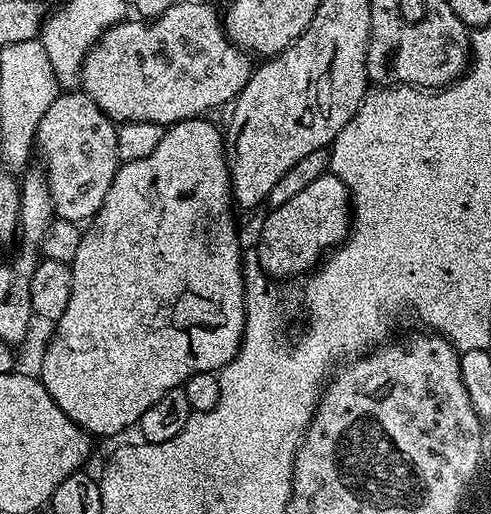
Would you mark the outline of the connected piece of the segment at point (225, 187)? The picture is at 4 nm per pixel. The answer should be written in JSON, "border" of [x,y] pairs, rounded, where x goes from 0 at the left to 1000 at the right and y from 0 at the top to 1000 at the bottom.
{"border":[[[424,228],[373,232],[369,239],[352,239],[328,261],[322,282],[297,305],[246,315],[232,337],[232,352],[224,352],[224,375],[216,375],[216,391],[200,407],[200,414],[169,444],[163,475],[151,492],[145,512],[147,560],[143,562],[143,593],[134,593],[134,609],[112,623],[114,646],[81,698],[77,735],[110,772],[118,796],[143,811],[171,839],[189,850],[202,846],[244,846],[259,831],[275,833],[283,825],[289,804],[356,753],[373,753],[389,730],[413,722],[446,724],[489,683],[489,660],[497,652],[497,508],[489,457],[481,451],[481,434],[473,428],[477,389],[473,385],[473,346],[464,335],[464,304],[460,270]]]}

